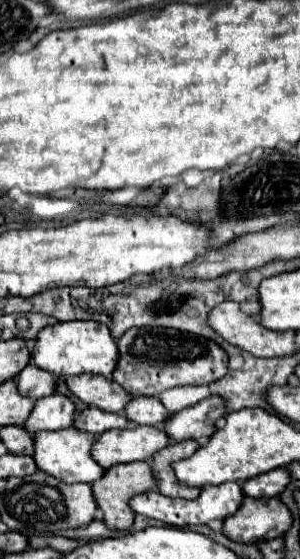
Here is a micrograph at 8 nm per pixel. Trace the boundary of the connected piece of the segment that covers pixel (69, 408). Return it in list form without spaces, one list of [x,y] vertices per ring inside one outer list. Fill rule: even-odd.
[[[53,394],[53,396],[47,396],[47,398],[39,398],[35,402],[35,408],[33,408],[25,428],[29,432],[71,428],[75,414],[77,414],[75,404],[69,396]]]

